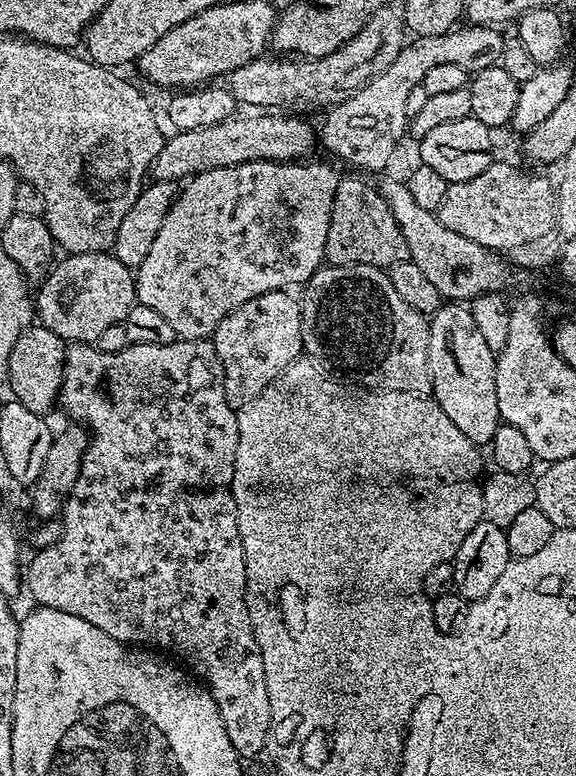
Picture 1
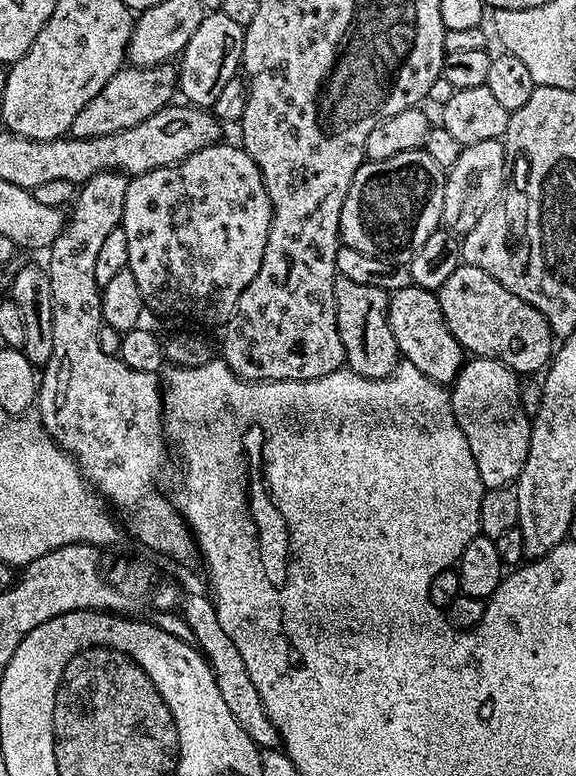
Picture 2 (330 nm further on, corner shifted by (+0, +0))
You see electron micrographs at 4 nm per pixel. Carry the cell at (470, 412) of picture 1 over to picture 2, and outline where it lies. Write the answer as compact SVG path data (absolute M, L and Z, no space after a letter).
M415 286L393 292L388 297L388 317L401 357L418 366L426 378L445 386L451 385L466 362L466 353L454 334L450 334L450 326L446 326L439 295Z

